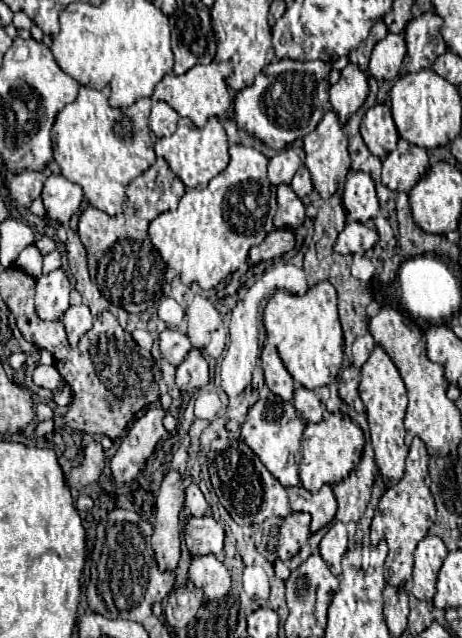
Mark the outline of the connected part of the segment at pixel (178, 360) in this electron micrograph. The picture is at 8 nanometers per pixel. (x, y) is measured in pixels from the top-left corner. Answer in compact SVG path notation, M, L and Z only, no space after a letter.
M162 330L158 334L158 342L160 342L160 352L162 356L172 364L172 366L180 366L186 358L186 354L190 352L190 340L186 334L178 332L178 330Z

